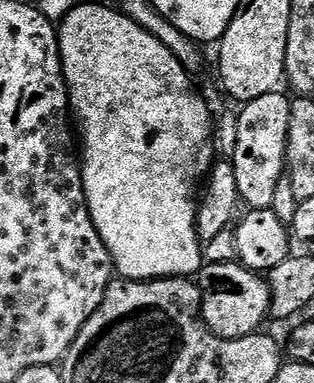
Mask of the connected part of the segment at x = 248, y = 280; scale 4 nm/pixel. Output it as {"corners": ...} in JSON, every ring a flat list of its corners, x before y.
{"corners":[[235,260,205,264,198,274,198,313,205,325,222,341,238,341,257,332,272,311,272,292,261,274]]}

